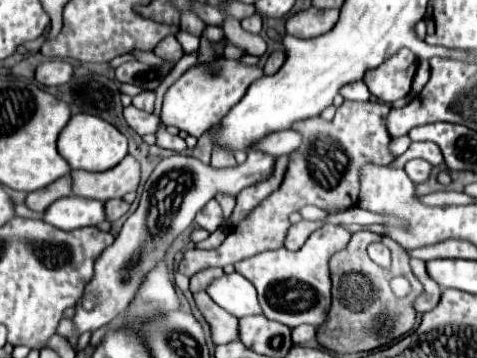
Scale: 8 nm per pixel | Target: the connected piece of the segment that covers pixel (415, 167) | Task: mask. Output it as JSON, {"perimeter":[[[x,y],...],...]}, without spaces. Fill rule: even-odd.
{"perimeter":[[[409,160],[407,164],[405,164],[405,172],[409,174],[409,178],[415,182],[415,184],[423,184],[423,182],[427,182],[429,180],[429,176],[431,176],[431,170],[433,170],[433,166],[427,162],[427,160]]]}

